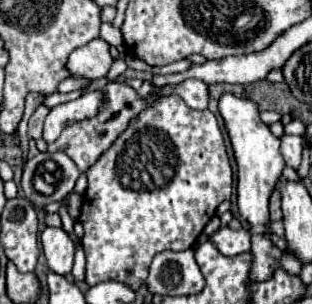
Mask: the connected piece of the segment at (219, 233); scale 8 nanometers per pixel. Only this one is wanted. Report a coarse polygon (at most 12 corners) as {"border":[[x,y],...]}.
{"border":[[213,227],[215,247],[227,255],[249,251],[249,231]]}

